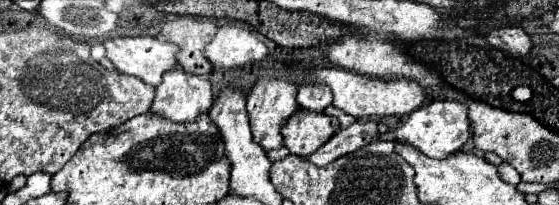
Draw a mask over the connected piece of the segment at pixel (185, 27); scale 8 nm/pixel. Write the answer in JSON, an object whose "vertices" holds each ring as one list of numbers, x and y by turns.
{"vertices":[[190,16,176,18,162,28,162,36,168,42,178,44,180,48,178,64,188,74,194,74,194,76,208,76,212,72,214,66,206,60,204,46,212,42,216,32,218,32,218,26,214,22,196,20]]}

